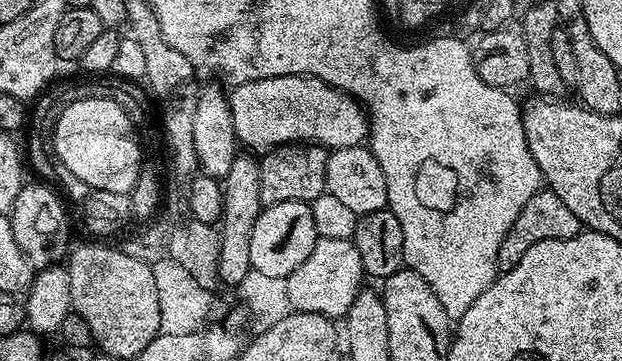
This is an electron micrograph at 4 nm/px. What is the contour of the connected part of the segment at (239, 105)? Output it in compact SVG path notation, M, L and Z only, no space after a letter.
M276 75L259 81L238 83L232 90L228 92L228 97L237 141L242 148L253 153L271 151L287 143L307 143L326 149L359 147L366 142L369 134L369 116L365 108L347 92L310 75Z

